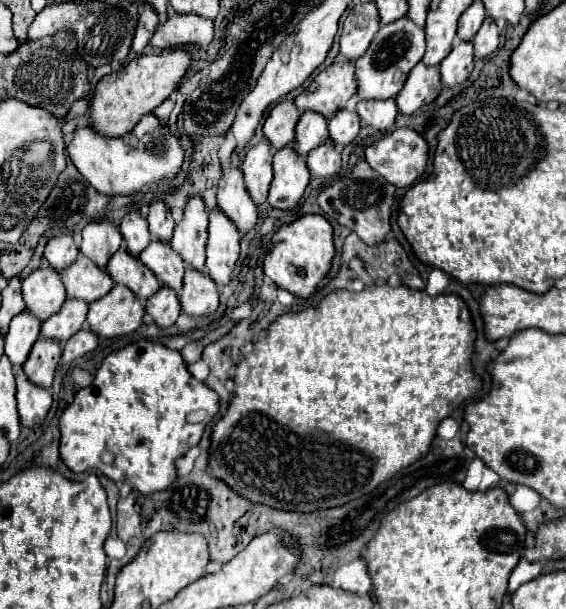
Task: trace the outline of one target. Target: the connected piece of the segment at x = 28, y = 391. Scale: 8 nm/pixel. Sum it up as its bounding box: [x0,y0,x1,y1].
[16,372,52,428]

